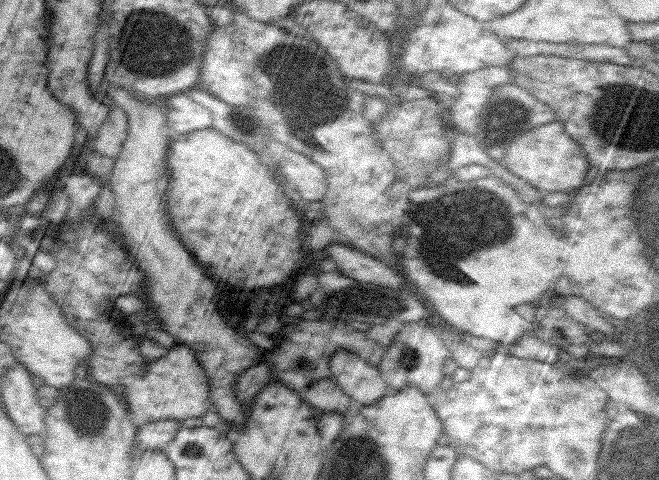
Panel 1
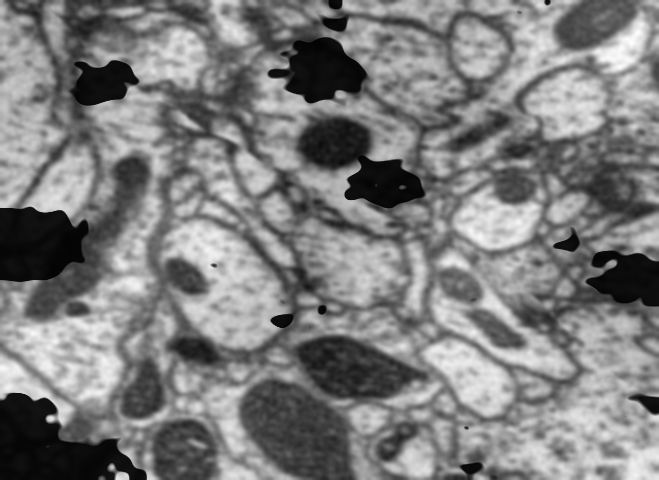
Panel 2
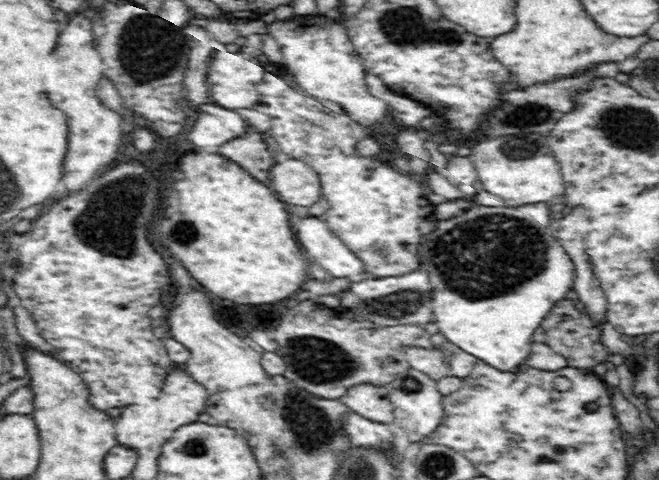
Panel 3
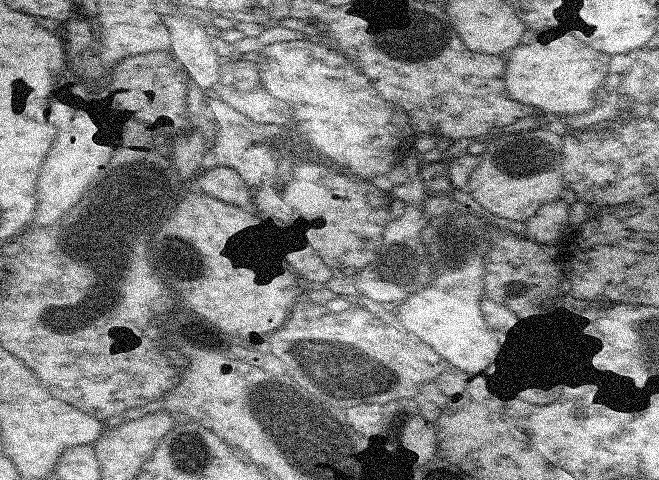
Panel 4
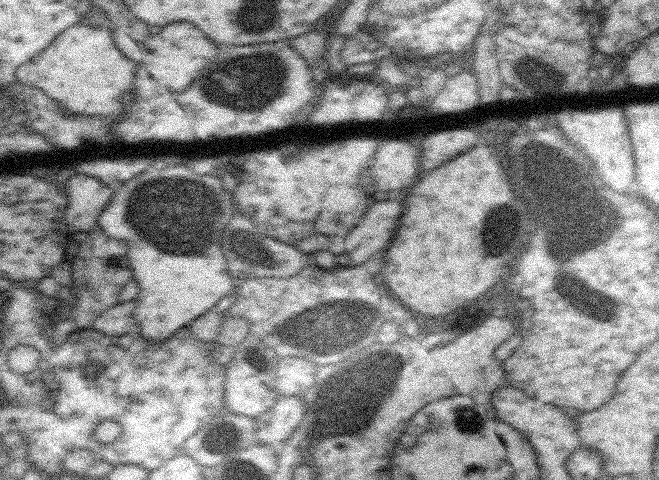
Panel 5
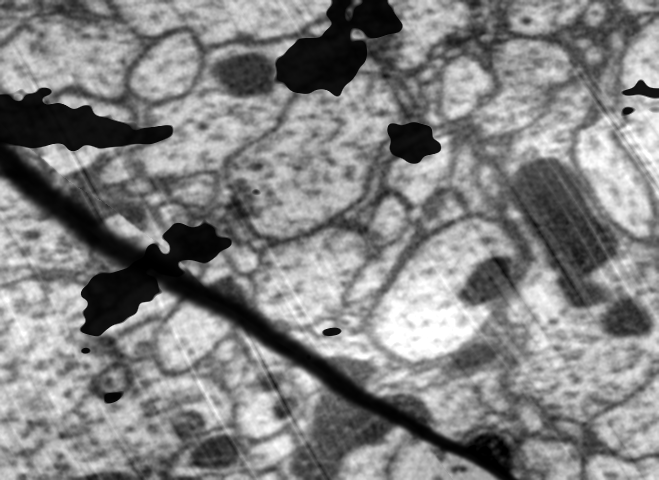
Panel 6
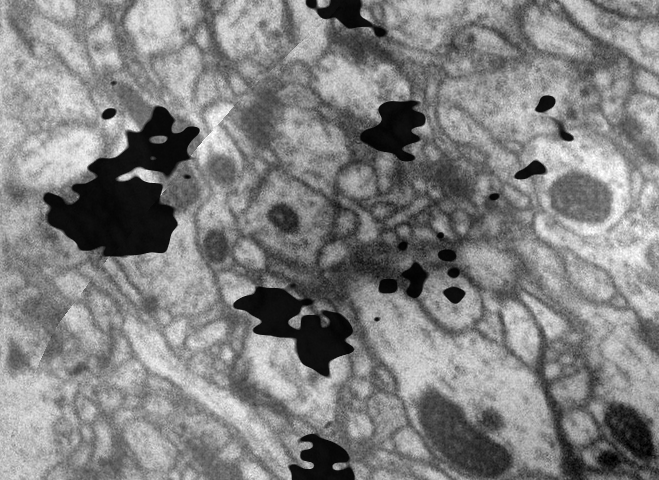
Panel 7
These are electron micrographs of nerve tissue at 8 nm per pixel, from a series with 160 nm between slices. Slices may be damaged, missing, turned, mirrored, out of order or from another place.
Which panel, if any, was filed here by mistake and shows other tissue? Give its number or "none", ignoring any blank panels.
7

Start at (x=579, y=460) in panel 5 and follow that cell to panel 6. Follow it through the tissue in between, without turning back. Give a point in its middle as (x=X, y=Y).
(x=604, y=470)

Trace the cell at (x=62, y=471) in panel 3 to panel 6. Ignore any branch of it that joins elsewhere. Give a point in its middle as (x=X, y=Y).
(x=640, y=426)

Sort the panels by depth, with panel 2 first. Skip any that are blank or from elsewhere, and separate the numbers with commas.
2, 6, 4, 5, 3, 1

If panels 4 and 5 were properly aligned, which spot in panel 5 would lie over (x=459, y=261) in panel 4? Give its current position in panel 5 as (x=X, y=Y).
(x=173, y=235)

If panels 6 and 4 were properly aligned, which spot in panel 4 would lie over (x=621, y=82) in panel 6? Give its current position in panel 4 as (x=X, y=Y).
(x=56, y=80)

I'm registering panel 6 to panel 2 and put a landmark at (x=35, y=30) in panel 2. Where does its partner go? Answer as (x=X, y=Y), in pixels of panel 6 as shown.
(x=642, y=37)

